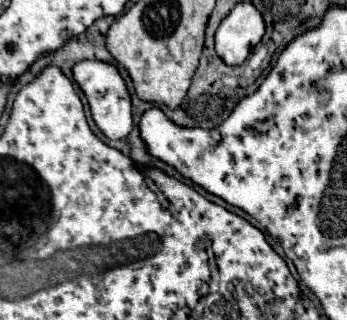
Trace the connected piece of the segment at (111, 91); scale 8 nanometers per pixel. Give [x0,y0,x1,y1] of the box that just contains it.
[73,60,133,140]

